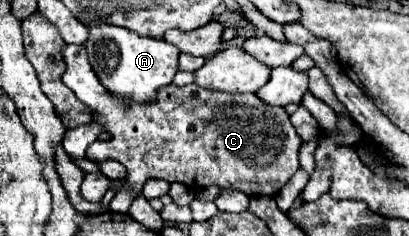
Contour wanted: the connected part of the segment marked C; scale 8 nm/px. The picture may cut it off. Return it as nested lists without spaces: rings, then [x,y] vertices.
[[[69,44],[63,48],[63,58],[67,70],[63,74],[63,82],[75,92],[75,96],[87,104],[95,114],[99,114],[97,122],[111,132],[111,140],[107,144],[91,144],[87,148],[87,158],[93,162],[117,160],[127,168],[125,186],[111,200],[113,212],[127,212],[131,200],[143,190],[143,184],[149,178],[161,178],[167,182],[179,182],[191,188],[207,188],[219,186],[223,190],[239,190],[247,196],[275,196],[289,178],[299,168],[299,148],[301,140],[289,122],[289,116],[283,108],[263,104],[255,94],[227,94],[217,90],[203,90],[197,84],[187,84],[177,88],[169,84],[161,88],[157,94],[157,102],[153,104],[125,104],[123,100],[115,100],[97,80],[91,64],[87,60],[87,50],[77,44]]]

